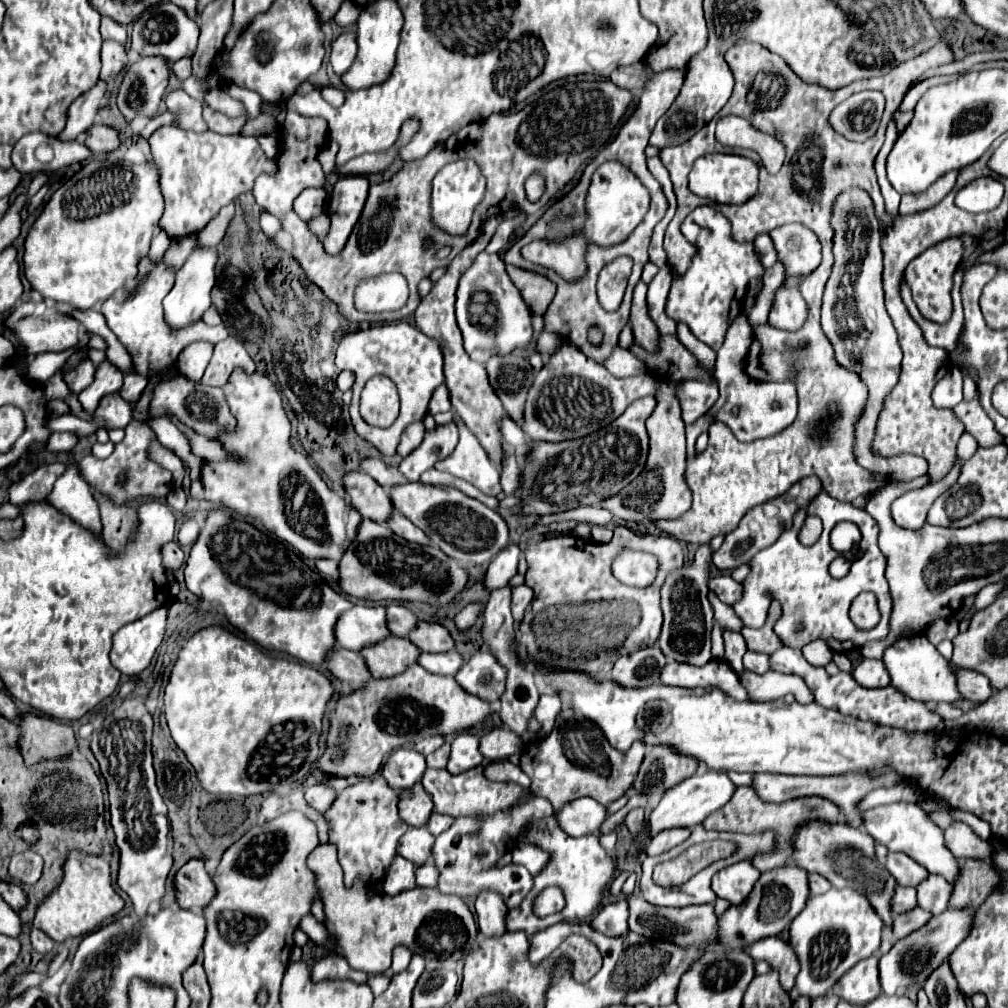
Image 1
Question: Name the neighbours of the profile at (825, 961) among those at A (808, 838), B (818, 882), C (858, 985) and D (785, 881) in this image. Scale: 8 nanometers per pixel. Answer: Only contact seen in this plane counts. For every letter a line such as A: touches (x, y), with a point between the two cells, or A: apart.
A: touches (865, 896)
B: touches (821, 893)
C: touches (850, 968)
D: touches (801, 911)

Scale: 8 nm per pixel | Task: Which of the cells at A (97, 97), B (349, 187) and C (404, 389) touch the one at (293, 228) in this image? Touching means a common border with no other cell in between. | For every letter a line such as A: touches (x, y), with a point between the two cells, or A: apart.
A: apart
B: touches (351, 231)
C: touches (388, 321)

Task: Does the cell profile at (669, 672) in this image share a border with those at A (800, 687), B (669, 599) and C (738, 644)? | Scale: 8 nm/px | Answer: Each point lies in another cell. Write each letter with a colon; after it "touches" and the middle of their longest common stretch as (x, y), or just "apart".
A: touches (743, 686)
B: touches (691, 663)
C: touches (731, 665)

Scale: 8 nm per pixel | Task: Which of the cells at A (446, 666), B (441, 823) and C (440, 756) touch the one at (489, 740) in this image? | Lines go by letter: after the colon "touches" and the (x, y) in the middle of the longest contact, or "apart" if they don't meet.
A: apart
B: apart
C: apart

